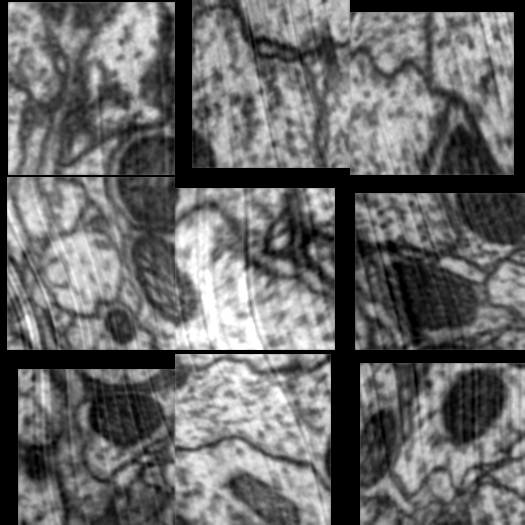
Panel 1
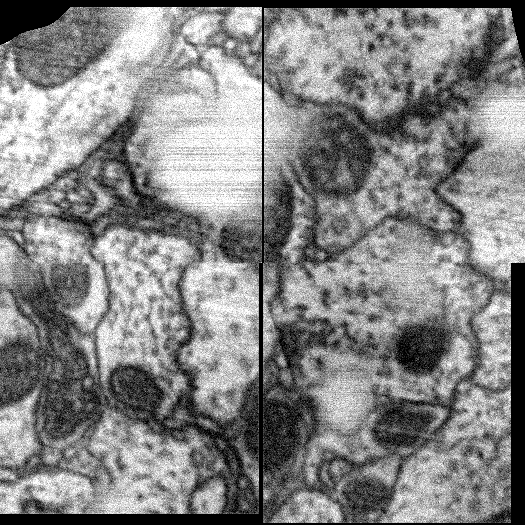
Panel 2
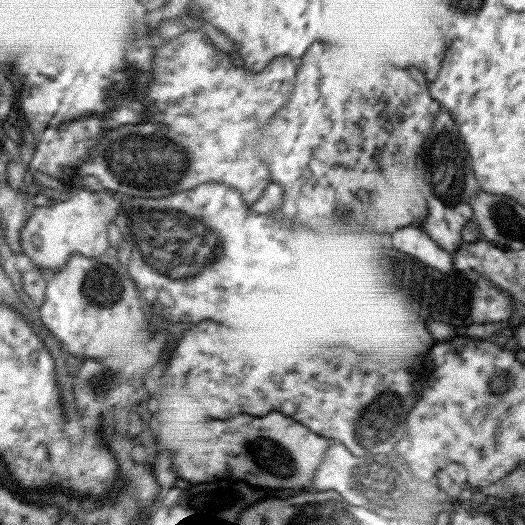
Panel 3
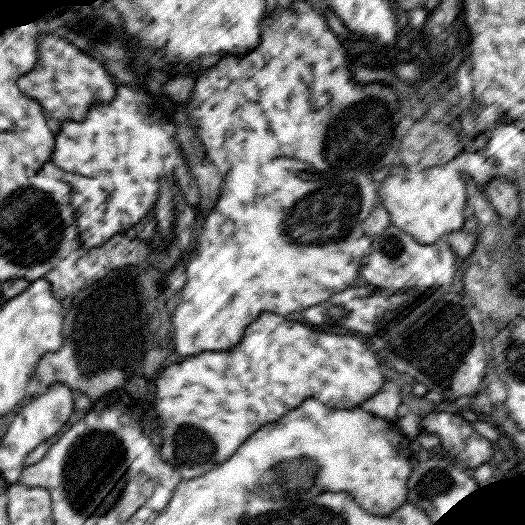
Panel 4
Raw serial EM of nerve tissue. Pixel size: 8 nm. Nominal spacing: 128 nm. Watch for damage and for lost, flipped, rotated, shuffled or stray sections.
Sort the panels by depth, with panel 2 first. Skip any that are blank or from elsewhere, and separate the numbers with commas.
2, 3, 1, 4

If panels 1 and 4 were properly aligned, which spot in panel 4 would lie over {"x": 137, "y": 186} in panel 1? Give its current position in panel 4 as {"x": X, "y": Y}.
{"x": 369, "y": 142}

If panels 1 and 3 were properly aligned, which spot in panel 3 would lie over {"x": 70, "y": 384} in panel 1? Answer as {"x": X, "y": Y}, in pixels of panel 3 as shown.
{"x": 41, "y": 354}

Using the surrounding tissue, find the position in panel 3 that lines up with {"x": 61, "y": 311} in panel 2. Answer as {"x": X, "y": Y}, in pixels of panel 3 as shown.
{"x": 284, "y": 469}

